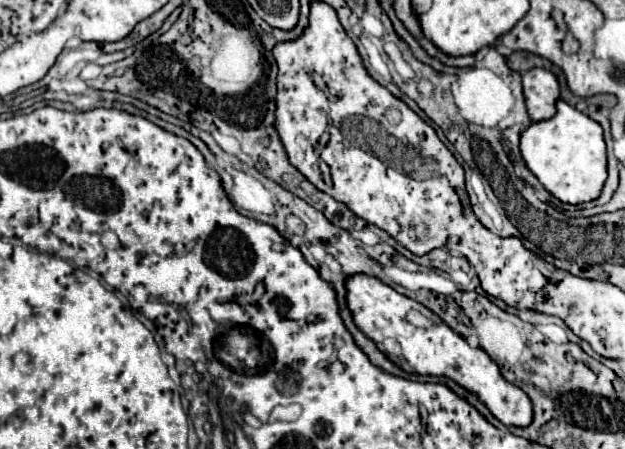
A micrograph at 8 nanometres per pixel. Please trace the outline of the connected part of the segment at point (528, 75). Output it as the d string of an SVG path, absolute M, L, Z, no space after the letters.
M529 69L523 75L523 97L531 123L553 117L555 103L559 99L559 83L551 71Z

